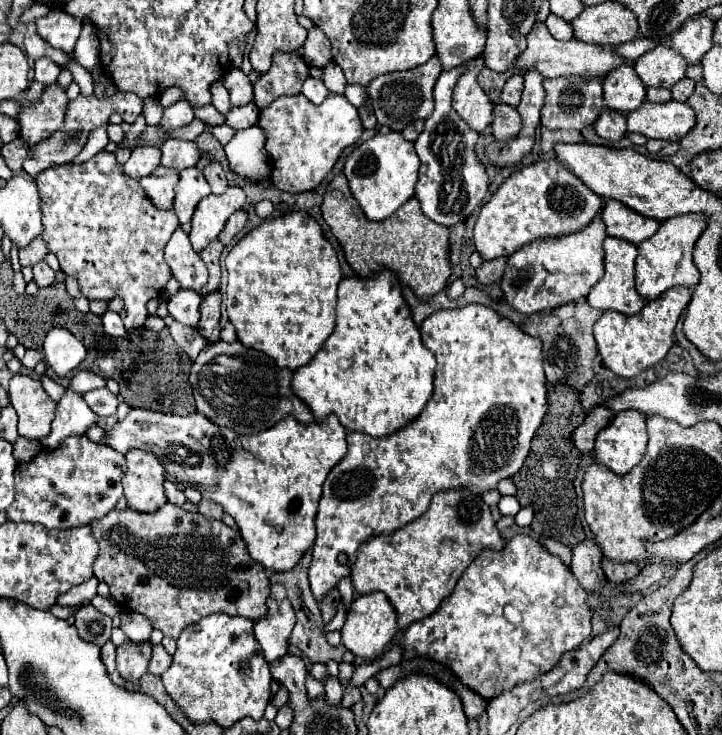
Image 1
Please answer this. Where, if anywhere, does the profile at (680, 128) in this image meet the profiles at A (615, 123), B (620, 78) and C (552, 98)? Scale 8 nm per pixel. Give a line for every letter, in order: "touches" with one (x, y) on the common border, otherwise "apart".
A: touches (626, 124)
B: touches (637, 107)
C: apart

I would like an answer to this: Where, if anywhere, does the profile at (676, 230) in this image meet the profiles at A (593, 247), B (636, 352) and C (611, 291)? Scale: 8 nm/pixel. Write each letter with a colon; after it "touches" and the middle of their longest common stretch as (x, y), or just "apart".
A: apart
B: touches (669, 289)
C: touches (634, 275)

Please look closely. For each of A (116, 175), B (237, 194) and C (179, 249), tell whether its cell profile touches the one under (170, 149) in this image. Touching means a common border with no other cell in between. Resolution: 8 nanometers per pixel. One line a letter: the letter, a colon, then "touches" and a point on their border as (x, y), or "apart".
A: apart
B: apart
C: apart

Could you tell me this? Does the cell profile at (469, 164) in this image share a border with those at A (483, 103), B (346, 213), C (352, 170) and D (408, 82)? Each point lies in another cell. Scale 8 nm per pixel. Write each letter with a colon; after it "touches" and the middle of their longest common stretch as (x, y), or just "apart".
A: touches (454, 108)
B: touches (427, 215)
C: touches (418, 168)
D: touches (433, 95)

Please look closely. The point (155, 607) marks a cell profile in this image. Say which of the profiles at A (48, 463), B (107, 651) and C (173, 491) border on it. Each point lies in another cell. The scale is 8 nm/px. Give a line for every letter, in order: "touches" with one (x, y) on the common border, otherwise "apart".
A: touches (102, 516)
B: apart
C: touches (174, 504)

